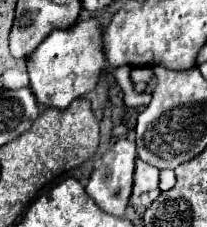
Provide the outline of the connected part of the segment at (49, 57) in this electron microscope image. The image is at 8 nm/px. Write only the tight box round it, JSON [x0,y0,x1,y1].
[28,19,106,109]

